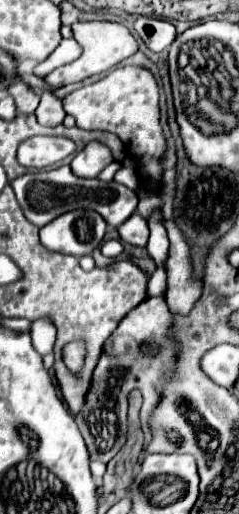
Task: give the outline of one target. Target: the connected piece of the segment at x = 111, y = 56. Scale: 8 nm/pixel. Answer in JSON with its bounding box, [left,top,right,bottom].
[45,21,137,85]

